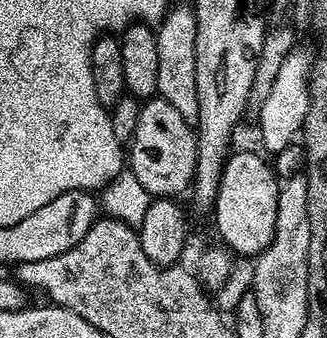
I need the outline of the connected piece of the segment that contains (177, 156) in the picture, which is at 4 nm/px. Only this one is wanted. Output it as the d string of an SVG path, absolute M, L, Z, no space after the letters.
M160 97L146 99L140 104L138 124L133 138L127 143L127 167L137 178L139 185L147 189L150 197L177 197L180 191L188 192L193 182L197 164L197 133L194 124L183 121L183 117L167 101Z

